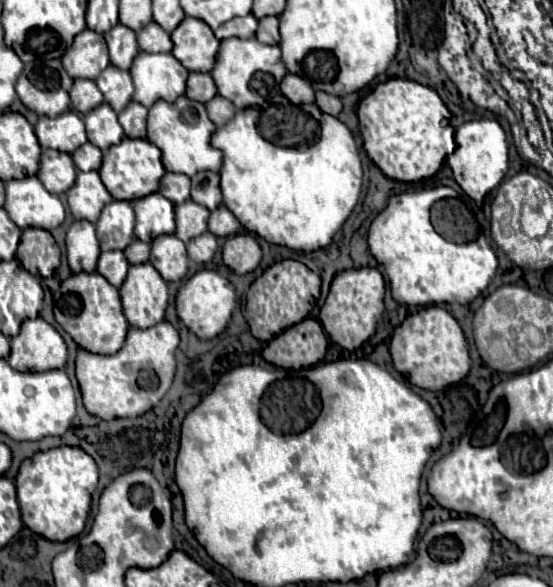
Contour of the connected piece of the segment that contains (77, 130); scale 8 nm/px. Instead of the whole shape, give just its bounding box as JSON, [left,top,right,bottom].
[35,112,87,154]

